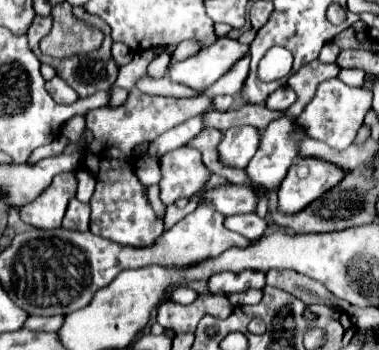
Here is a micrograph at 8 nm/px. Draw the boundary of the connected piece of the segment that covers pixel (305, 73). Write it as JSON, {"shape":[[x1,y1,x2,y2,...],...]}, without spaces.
{"shape":[[319,60,309,62,307,66,301,66,291,78,289,78,289,86,295,90,297,100,283,110,285,116,299,116,303,112,303,108,307,106,307,102,313,98,319,82,335,78,339,72,337,64,323,64]]}

